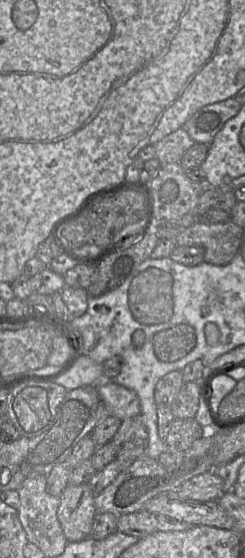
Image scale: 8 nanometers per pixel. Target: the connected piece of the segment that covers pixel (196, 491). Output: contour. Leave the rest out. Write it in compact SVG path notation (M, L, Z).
M208 471L185 481L177 493L185 499L217 501L225 493L223 483L215 471Z

